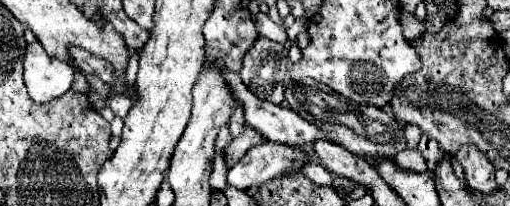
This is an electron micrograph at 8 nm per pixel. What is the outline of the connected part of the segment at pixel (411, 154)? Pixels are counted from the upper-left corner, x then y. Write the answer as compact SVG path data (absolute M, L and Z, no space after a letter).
M403 149L397 157L397 163L403 167L403 169L411 169L411 171L423 171L425 169L425 159L423 155L419 153L419 149Z

